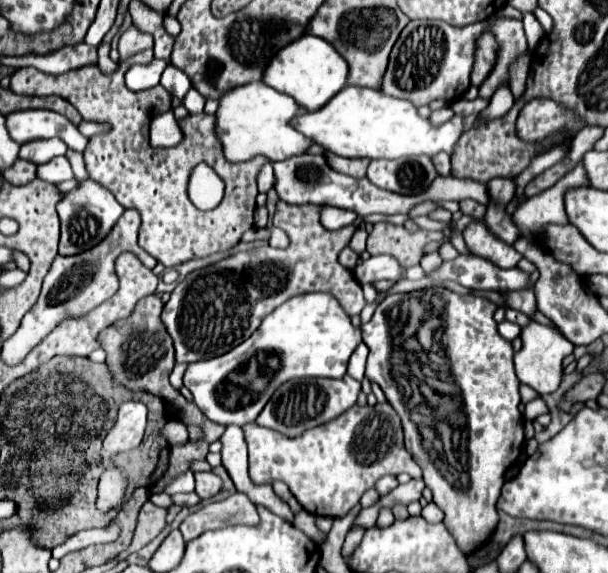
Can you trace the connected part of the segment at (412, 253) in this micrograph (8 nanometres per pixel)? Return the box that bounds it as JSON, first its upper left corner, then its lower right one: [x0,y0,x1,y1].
[367,223,445,267]

